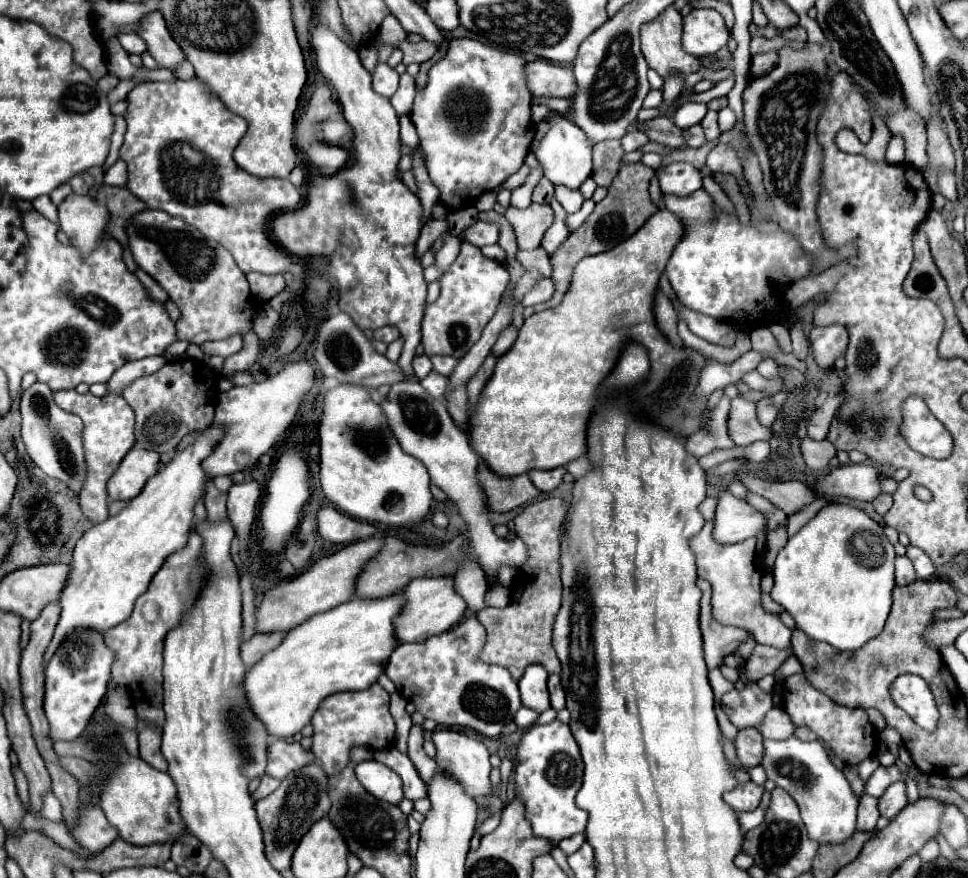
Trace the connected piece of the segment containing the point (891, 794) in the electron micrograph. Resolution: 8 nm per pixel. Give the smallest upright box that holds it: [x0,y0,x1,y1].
[879,781,907,819]

